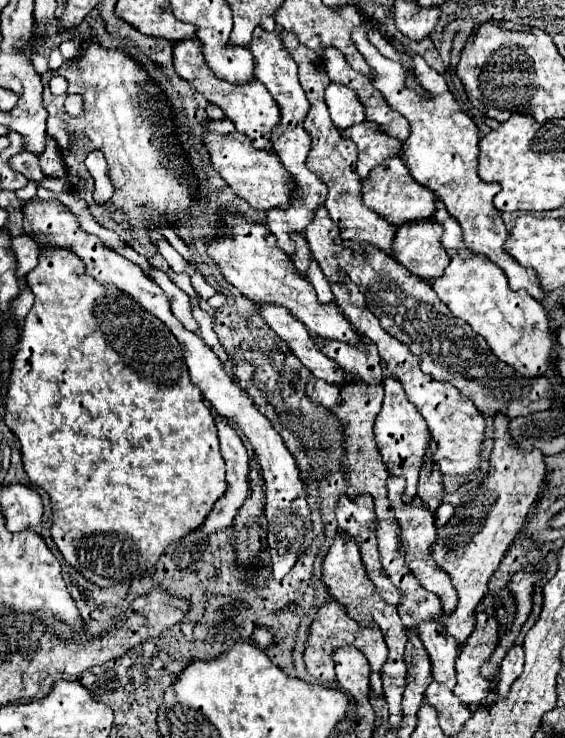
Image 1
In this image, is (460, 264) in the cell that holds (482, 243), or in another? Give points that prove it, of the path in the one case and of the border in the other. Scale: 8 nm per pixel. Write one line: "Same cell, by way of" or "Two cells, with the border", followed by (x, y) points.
Two cells, with the border (445, 204), (449, 215), (454, 217), (461, 226), (465, 247), (474, 254), (485, 255), (493, 263), (496, 263), (507, 275), (509, 287), (513, 290)

